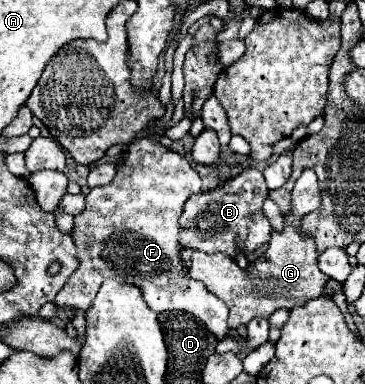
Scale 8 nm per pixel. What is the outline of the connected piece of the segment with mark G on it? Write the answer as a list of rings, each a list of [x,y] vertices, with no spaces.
[[[305,169],[295,183],[293,189],[293,211],[283,217],[285,229],[283,233],[273,231],[269,247],[265,255],[251,263],[247,271],[243,271],[233,259],[223,253],[207,255],[203,251],[195,251],[187,265],[191,279],[203,281],[205,287],[217,295],[229,307],[229,327],[237,329],[239,325],[247,325],[253,317],[269,317],[277,309],[293,309],[297,305],[305,305],[309,299],[321,295],[325,283],[329,281],[317,267],[317,251],[311,239],[303,239],[299,233],[299,221],[303,215],[319,209],[321,193],[317,185],[315,171]]]

